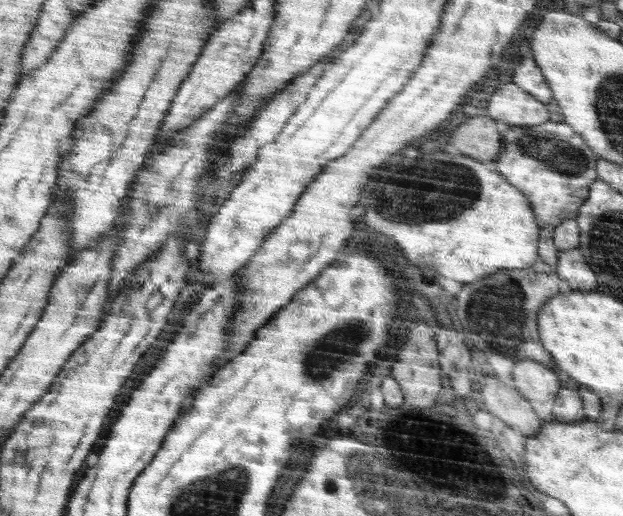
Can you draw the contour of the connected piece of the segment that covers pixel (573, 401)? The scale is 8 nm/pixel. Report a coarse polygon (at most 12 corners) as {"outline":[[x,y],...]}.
{"outline":[[560,380],[553,420],[586,417],[575,381]]}

